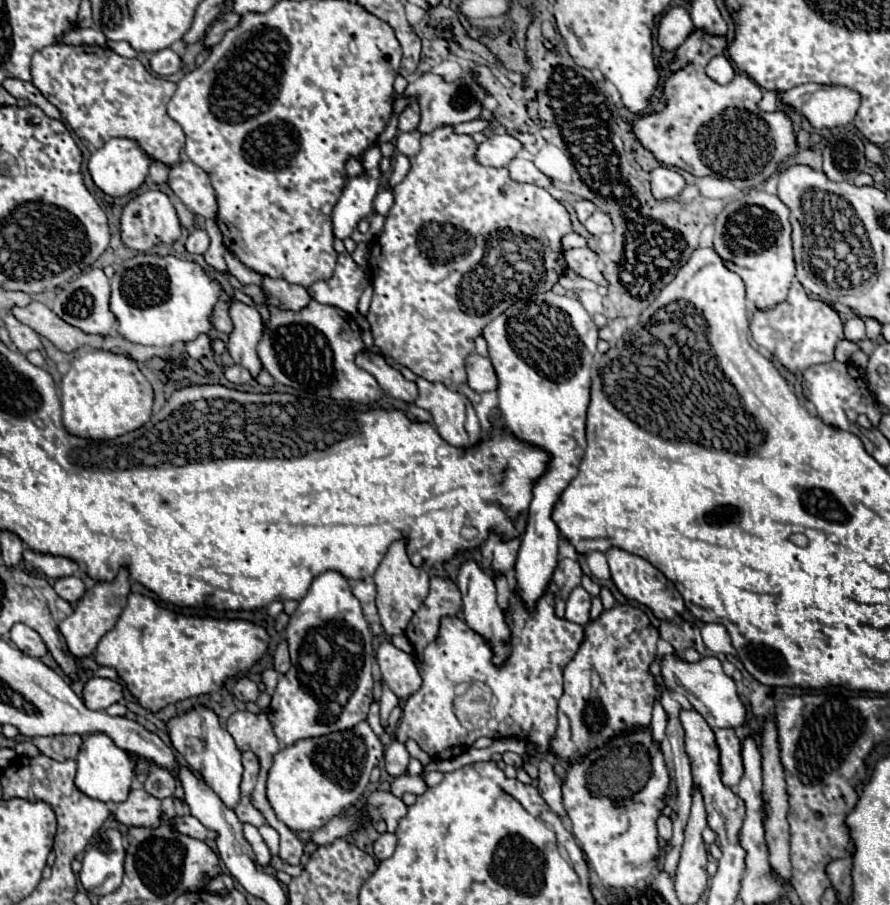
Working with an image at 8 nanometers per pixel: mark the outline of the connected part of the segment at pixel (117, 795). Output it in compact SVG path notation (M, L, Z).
M88 734L84 738L82 750L76 758L78 772L76 772L76 786L90 798L102 802L124 802L130 794L130 786L134 780L134 764L128 752L120 750L110 736L106 734Z

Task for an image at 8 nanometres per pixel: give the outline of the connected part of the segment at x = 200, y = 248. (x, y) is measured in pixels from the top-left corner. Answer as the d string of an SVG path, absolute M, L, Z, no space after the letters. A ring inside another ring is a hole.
M194 230L186 240L186 250L190 254L204 254L210 246L210 238L204 230Z

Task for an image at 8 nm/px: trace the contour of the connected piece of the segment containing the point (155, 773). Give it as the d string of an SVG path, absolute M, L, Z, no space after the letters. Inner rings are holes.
M154 768L154 770L150 770L150 774L148 774L146 782L144 782L144 788L146 788L146 792L150 792L152 796L156 796L158 800L164 800L164 798L174 796L176 780L174 780L174 776L172 776L168 770Z

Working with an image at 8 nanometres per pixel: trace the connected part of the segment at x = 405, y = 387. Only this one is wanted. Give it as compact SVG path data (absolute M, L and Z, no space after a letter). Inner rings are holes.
M368 348L356 356L355 363L357 366L374 366L374 376L386 394L406 402L416 400L418 396L416 384L408 382L396 368L392 368L381 356L372 353Z

